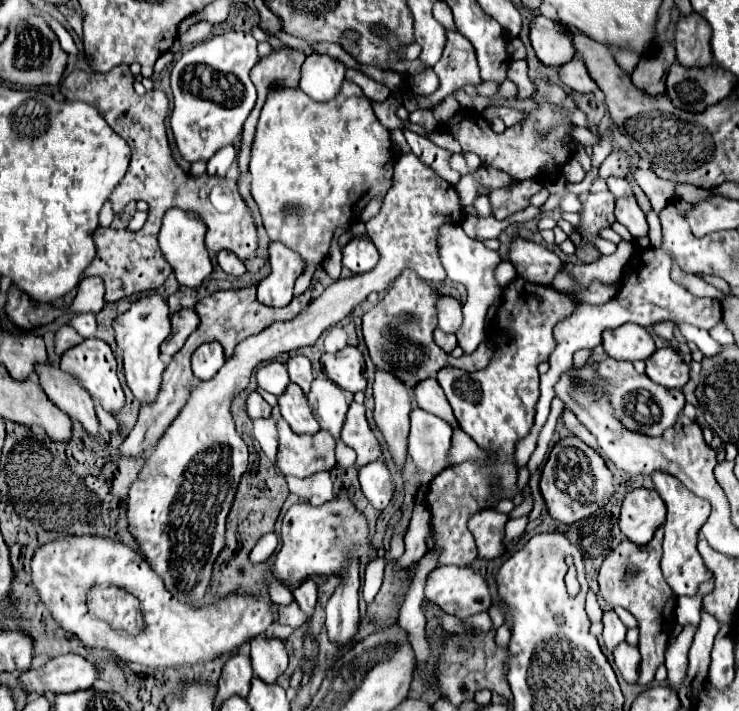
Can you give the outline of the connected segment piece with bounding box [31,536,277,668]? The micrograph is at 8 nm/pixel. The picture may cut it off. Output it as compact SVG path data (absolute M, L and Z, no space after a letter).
M69 536L49 542L35 550L31 560L33 586L53 618L69 632L77 634L85 646L113 650L113 654L127 662L139 662L153 668L197 664L233 652L251 638L267 632L277 620L277 606L253 594L227 594L207 606L181 604L167 592L163 580L149 568L145 558L117 540L99 536Z

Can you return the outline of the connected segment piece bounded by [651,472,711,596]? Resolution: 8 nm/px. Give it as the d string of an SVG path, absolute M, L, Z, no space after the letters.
M653 472L651 474L655 490L667 504L667 522L665 522L665 540L663 540L663 560L660 562L663 576L671 590L677 596L695 596L699 586L707 580L711 580L711 572L705 568L701 554L697 552L697 534L701 530L701 524L709 518L711 504L705 498L695 496L689 492L675 476L669 476L665 472Z

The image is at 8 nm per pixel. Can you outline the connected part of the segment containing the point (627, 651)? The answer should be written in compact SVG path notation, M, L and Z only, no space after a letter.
M623 642L615 648L613 658L615 658L615 664L617 664L621 676L625 678L625 682L627 684L637 684L637 680L639 680L639 662L641 662L639 650L635 646L629 646L627 642Z

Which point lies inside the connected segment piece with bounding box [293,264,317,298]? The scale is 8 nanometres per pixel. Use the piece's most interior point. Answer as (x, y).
(302, 283)

